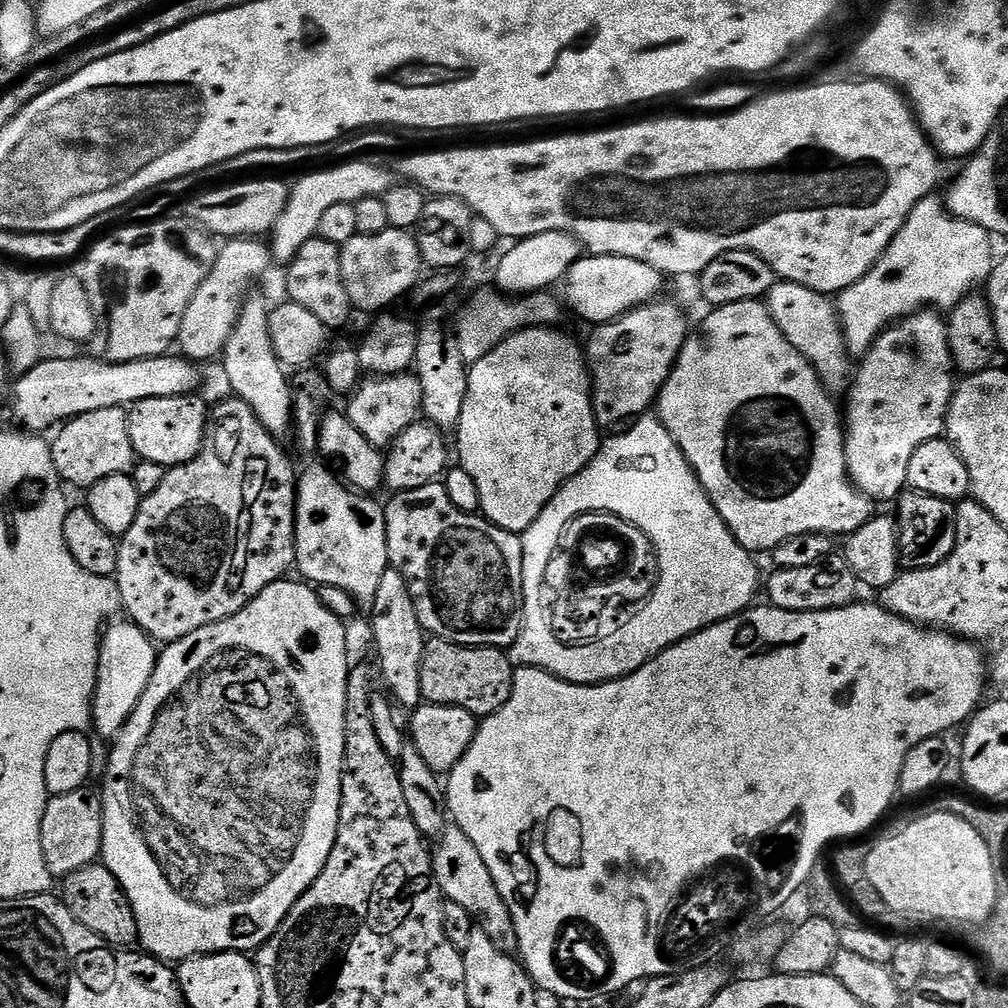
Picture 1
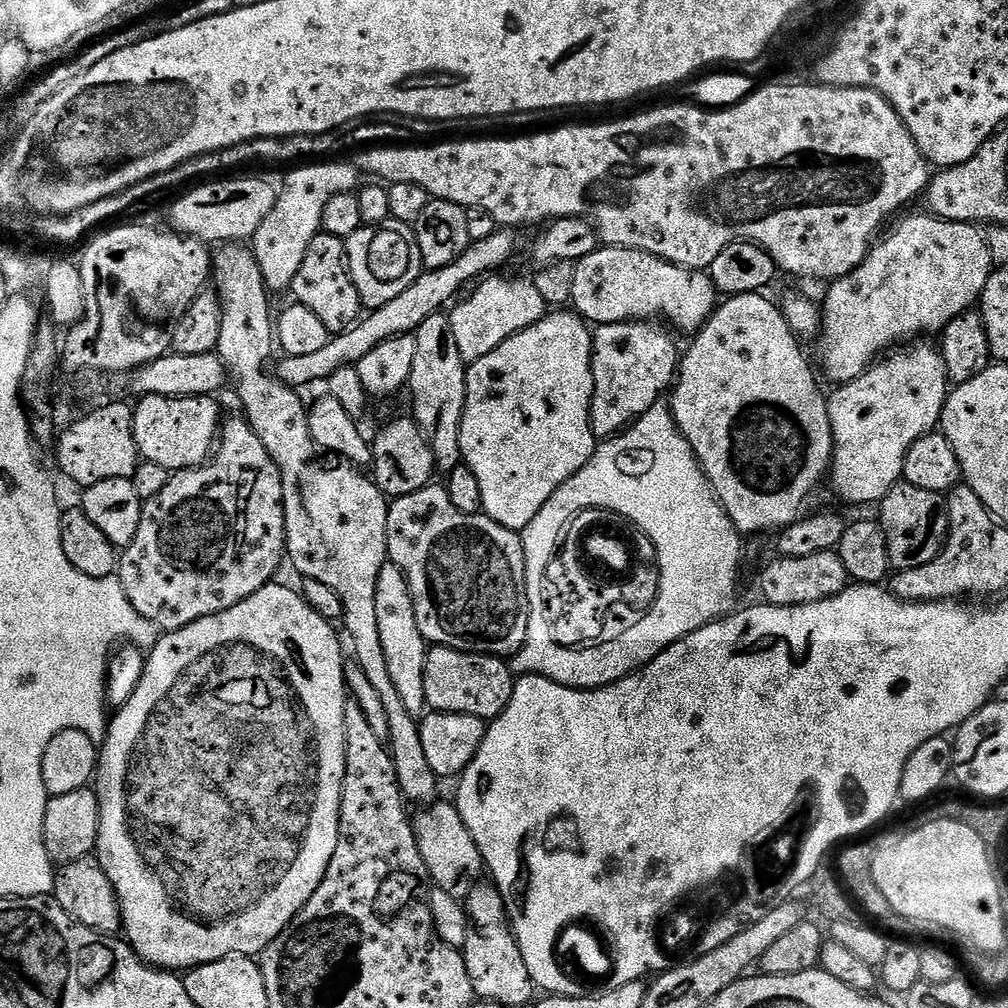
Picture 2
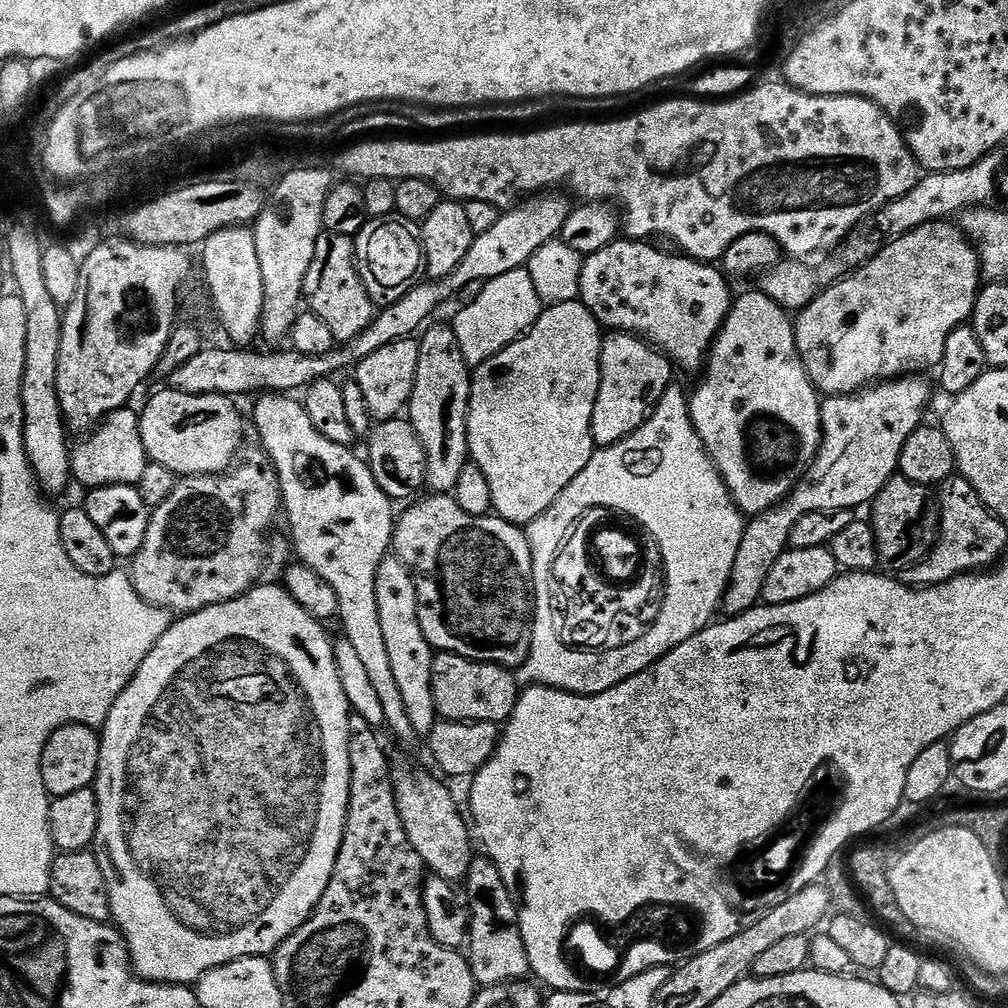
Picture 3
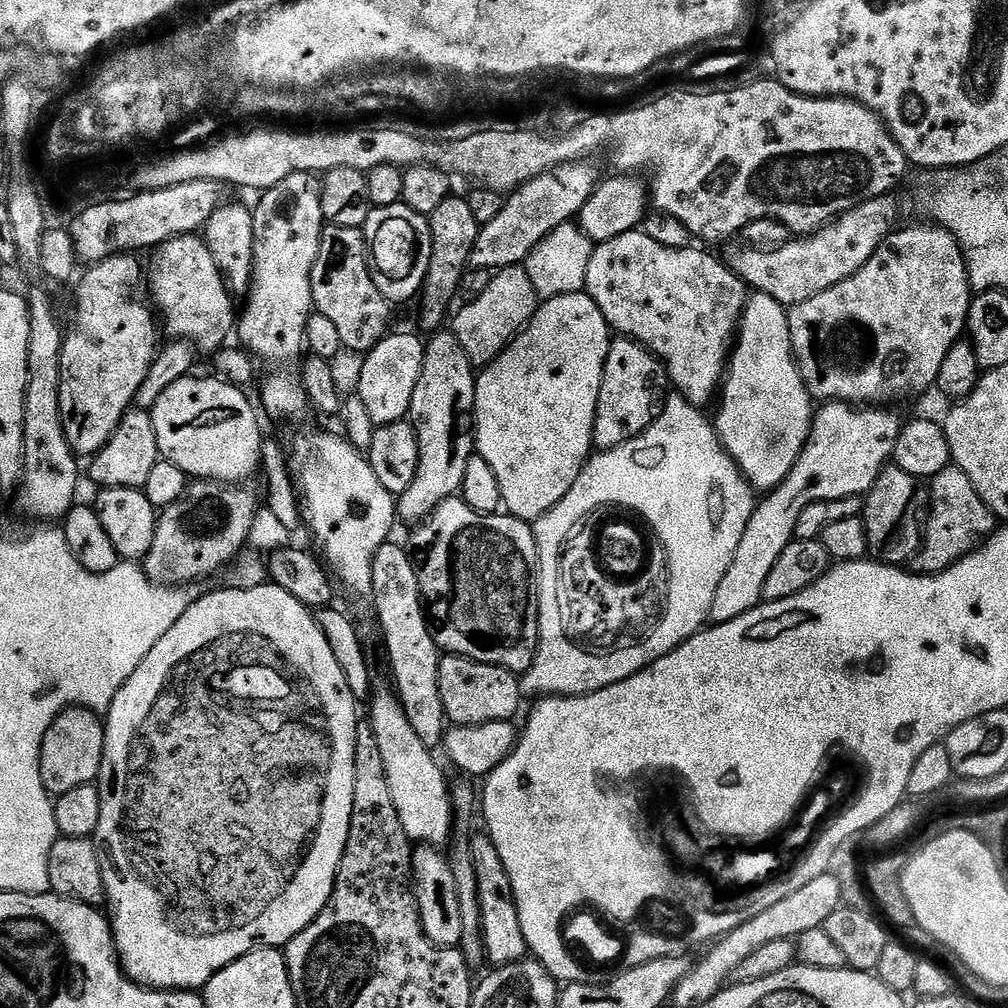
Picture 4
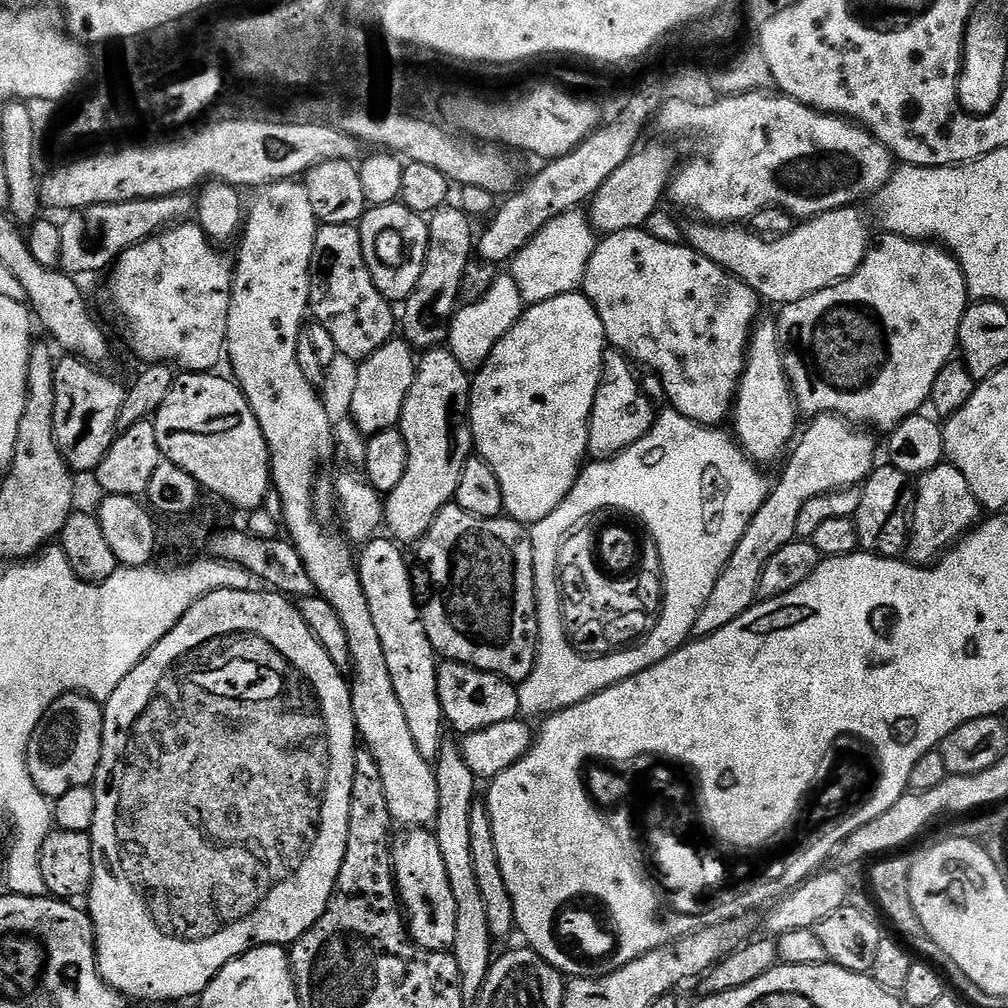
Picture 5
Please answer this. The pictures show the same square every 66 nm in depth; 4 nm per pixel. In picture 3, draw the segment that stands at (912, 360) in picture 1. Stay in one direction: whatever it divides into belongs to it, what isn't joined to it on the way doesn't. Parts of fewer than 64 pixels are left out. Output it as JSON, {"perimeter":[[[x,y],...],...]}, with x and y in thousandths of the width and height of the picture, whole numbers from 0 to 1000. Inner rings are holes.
{"perimeter":[[[898,371],[892,375],[881,375],[876,379],[866,380],[860,385],[854,385],[851,389],[838,389],[835,393],[821,393],[813,402],[813,422],[817,428],[817,432],[813,435],[813,444],[810,448],[810,454],[806,457],[806,461],[802,463],[802,469],[797,472],[794,479],[787,484],[786,489],[779,496],[774,497],[769,504],[762,505],[761,508],[755,508],[753,512],[747,512],[738,521],[738,529],[736,530],[736,538],[732,542],[732,550],[728,554],[728,565],[724,569],[724,577],[722,584],[718,586],[716,596],[717,606],[722,606],[723,612],[735,611],[738,607],[744,606],[745,603],[751,602],[755,598],[754,590],[756,589],[756,581],[760,581],[760,573],[764,570],[764,564],[768,563],[768,558],[772,558],[774,551],[782,544],[782,535],[784,534],[784,526],[788,522],[788,518],[792,518],[792,514],[796,514],[796,510],[804,510],[805,508],[839,508],[842,506],[850,506],[856,502],[864,501],[869,495],[869,491],[875,486],[875,482],[879,482],[879,478],[890,471],[893,463],[893,451],[895,450],[895,442],[899,442],[899,435],[903,435],[903,431],[907,431],[907,427],[914,424],[918,420],[917,408],[921,405],[921,396],[925,393],[925,385],[909,371]]]}

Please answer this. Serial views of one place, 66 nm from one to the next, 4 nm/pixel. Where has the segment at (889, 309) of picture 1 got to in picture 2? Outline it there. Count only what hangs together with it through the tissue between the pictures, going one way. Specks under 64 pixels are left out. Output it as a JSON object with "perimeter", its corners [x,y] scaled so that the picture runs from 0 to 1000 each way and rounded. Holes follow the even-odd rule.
{"perimeter":[[[916,213],[899,215],[886,228],[885,234],[877,239],[874,237],[843,273],[820,283],[817,302],[815,298],[815,324],[812,330],[813,361],[830,382],[851,375],[886,343],[908,338],[921,331],[917,329],[936,330],[943,317],[961,309],[971,299],[978,280],[984,275],[984,250],[980,247],[977,231],[967,221],[955,222],[936,218],[934,214]]]}

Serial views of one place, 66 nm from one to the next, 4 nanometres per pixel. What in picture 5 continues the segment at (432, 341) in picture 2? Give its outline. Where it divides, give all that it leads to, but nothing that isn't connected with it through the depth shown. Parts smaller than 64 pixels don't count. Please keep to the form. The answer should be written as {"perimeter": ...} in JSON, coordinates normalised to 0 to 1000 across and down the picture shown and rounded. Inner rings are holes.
{"perimeter":[[[440,343],[427,345],[416,354],[411,383],[403,391],[395,422],[403,438],[403,468],[380,497],[380,523],[385,523],[384,531],[398,542],[416,538],[433,511],[451,497],[458,466],[470,448],[468,422],[464,416],[467,395],[466,370],[447,347]]]}

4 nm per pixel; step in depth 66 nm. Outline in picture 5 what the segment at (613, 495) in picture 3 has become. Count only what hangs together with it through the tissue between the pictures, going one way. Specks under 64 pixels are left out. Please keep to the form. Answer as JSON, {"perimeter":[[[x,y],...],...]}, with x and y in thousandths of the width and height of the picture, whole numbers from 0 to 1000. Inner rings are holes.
{"perimeter":[[[665,403],[660,404],[660,409],[652,412],[641,435],[629,438],[629,442],[617,446],[605,456],[580,459],[565,490],[562,490],[542,514],[527,521],[524,533],[530,550],[536,633],[532,640],[530,665],[521,675],[515,676],[512,684],[514,700],[521,711],[539,712],[557,706],[605,681],[621,677],[621,673],[629,669],[637,669],[637,665],[645,665],[645,661],[657,657],[684,638],[688,617],[696,601],[700,601],[708,577],[712,577],[720,558],[724,558],[724,550],[728,550],[732,538],[736,538],[740,522],[744,522],[764,487],[764,476],[762,480],[742,449],[723,430],[722,434],[714,428],[718,427],[693,421],[673,411]],[[595,500],[627,504],[627,508],[635,508],[635,512],[647,520],[647,528],[651,528],[651,536],[655,536],[655,548],[659,548],[659,566],[655,564],[653,552],[641,552],[637,567],[589,565],[589,571],[593,571],[595,577],[593,587],[591,583],[585,589],[562,587],[553,543],[563,524],[580,509],[595,504]]]}

